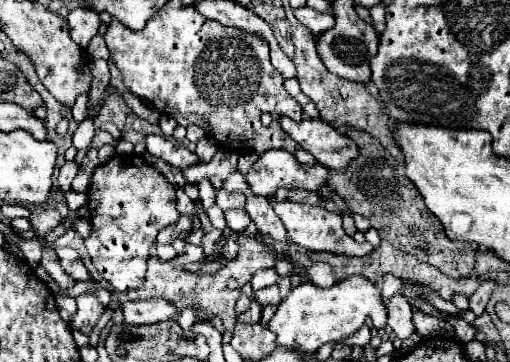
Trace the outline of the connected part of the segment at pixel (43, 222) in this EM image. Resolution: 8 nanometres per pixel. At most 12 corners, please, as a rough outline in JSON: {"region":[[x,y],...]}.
{"region":[[58,210],[32,212],[28,218],[42,238],[62,222]]}

